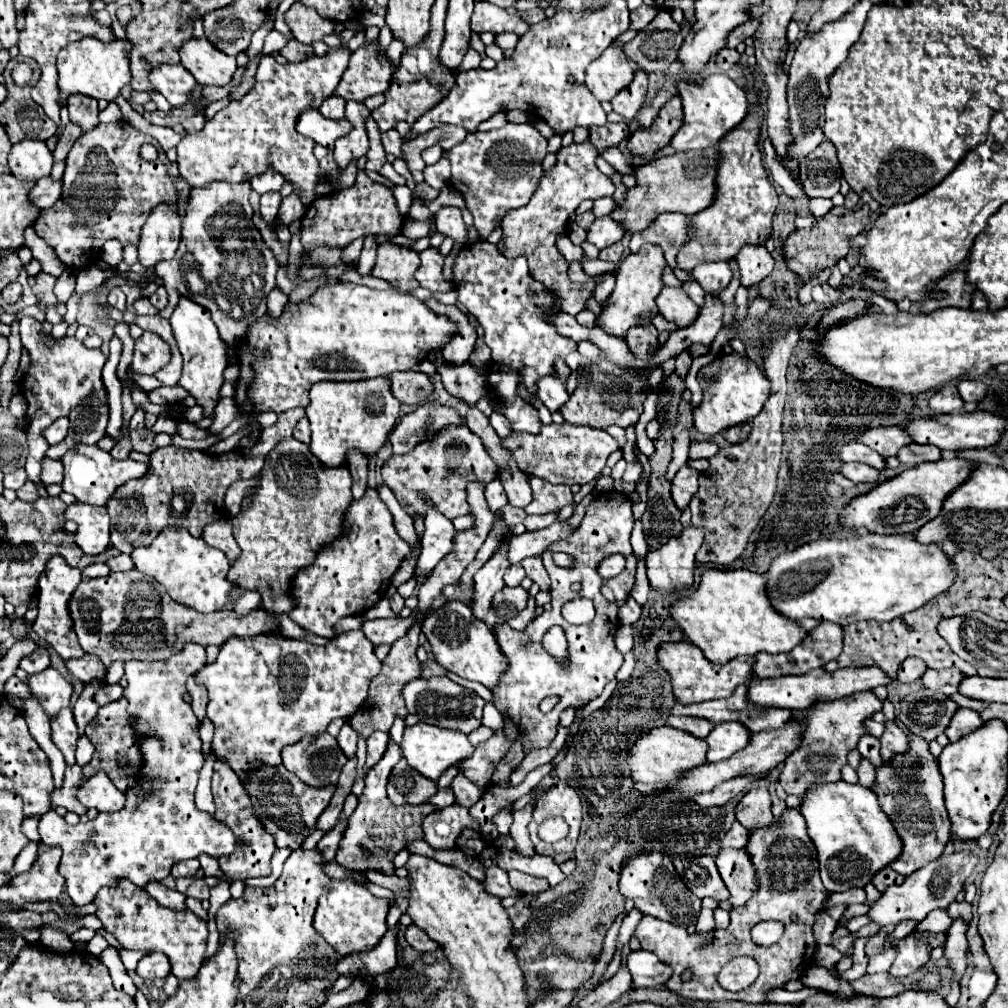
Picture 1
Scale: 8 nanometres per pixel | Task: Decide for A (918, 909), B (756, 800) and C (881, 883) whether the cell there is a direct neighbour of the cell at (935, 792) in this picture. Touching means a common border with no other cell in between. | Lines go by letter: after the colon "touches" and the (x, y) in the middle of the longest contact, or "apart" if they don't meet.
A: touches (923, 866)
B: apart
C: touches (895, 871)

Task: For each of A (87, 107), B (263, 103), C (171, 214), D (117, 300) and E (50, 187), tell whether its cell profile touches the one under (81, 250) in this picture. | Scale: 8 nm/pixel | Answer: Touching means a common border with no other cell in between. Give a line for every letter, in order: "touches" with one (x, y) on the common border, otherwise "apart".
A: touches (91, 129)
B: touches (177, 167)
C: touches (149, 215)
D: apart
E: touches (60, 196)

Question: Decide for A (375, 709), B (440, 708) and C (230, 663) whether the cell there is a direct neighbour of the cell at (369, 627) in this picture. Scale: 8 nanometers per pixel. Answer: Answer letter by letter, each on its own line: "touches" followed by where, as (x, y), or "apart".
A: touches (406, 631)
B: apart
C: touches (367, 637)

